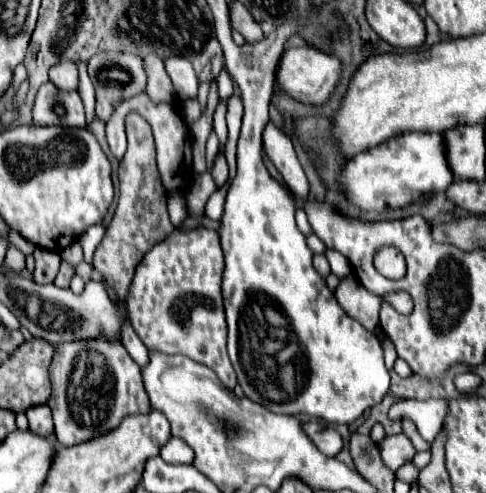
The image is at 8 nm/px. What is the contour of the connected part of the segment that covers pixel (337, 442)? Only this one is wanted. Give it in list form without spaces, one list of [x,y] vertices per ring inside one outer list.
[[[308,422],[308,424],[304,424],[304,432],[310,436],[310,440],[316,444],[316,448],[322,450],[326,456],[336,456],[342,450],[344,442],[342,442],[340,434],[330,426]]]

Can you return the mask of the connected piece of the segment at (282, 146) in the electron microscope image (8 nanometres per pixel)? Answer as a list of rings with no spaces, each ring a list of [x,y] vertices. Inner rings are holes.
[[[268,122],[266,130],[264,130],[264,148],[266,148],[268,158],[274,162],[278,172],[284,176],[284,182],[288,184],[288,188],[294,194],[298,194],[302,200],[306,200],[308,192],[310,192],[310,184],[296,158],[294,146],[292,146],[290,138],[286,134],[282,134],[272,122]]]

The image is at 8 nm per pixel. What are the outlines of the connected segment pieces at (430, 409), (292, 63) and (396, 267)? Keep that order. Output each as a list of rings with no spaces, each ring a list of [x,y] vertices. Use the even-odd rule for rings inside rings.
[[[444,398],[424,400],[424,402],[420,402],[420,400],[400,400],[390,408],[388,418],[390,420],[398,420],[398,418],[414,420],[420,426],[420,434],[428,442],[432,442],[442,428],[442,418],[444,418],[444,412],[446,412],[444,406],[446,406]]]
[[[304,46],[304,48],[286,48],[278,66],[278,82],[284,88],[286,94],[290,94],[294,100],[310,106],[322,106],[330,100],[334,94],[342,74],[342,62],[336,56],[318,52],[316,48]]]
[[[382,246],[374,254],[374,268],[386,278],[402,278],[406,274],[406,264],[402,254],[394,246]]]

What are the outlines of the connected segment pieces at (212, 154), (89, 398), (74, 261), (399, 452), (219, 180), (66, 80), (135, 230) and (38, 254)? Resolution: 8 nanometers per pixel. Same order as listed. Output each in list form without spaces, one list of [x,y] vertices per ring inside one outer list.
[[[212,130],[206,144],[206,161],[208,172],[211,172],[212,170],[213,163],[218,152],[218,144],[218,138],[214,130]]]
[[[120,338],[58,344],[50,364],[54,434],[60,444],[74,446],[114,430],[128,414],[148,414],[150,404],[142,386],[140,366],[130,358]]]
[[[74,242],[74,244],[70,244],[68,248],[64,248],[62,250],[62,258],[66,260],[66,262],[70,262],[72,266],[78,266],[84,258],[82,258],[82,246],[80,246],[80,242]]]
[[[398,434],[398,436],[386,436],[382,442],[380,442],[380,454],[382,454],[382,460],[384,464],[390,468],[390,470],[398,470],[402,464],[410,462],[414,458],[414,446],[412,442],[408,440],[406,434]]]
[[[218,154],[218,158],[216,158],[214,170],[212,170],[212,178],[214,178],[218,188],[222,188],[228,182],[228,164],[226,164],[226,158],[222,154]]]
[[[58,62],[48,72],[50,82],[54,82],[60,90],[76,90],[78,88],[78,70],[74,62]]]
[[[130,112],[126,116],[126,136],[128,136],[128,152],[122,158],[118,166],[118,180],[120,180],[120,198],[114,212],[114,218],[110,220],[106,234],[100,242],[100,246],[94,252],[94,268],[102,274],[104,282],[114,288],[114,292],[124,300],[128,294],[128,286],[134,276],[134,268],[144,258],[144,254],[158,242],[162,242],[170,232],[174,232],[174,226],[168,218],[166,210],[166,190],[162,188],[162,182],[158,178],[156,168],[156,150],[154,150],[154,138],[150,124],[138,114]]]
[[[36,248],[32,252],[36,268],[34,268],[34,282],[36,284],[52,284],[56,274],[58,274],[58,264],[60,264],[60,254],[56,252],[46,252],[42,248]]]

